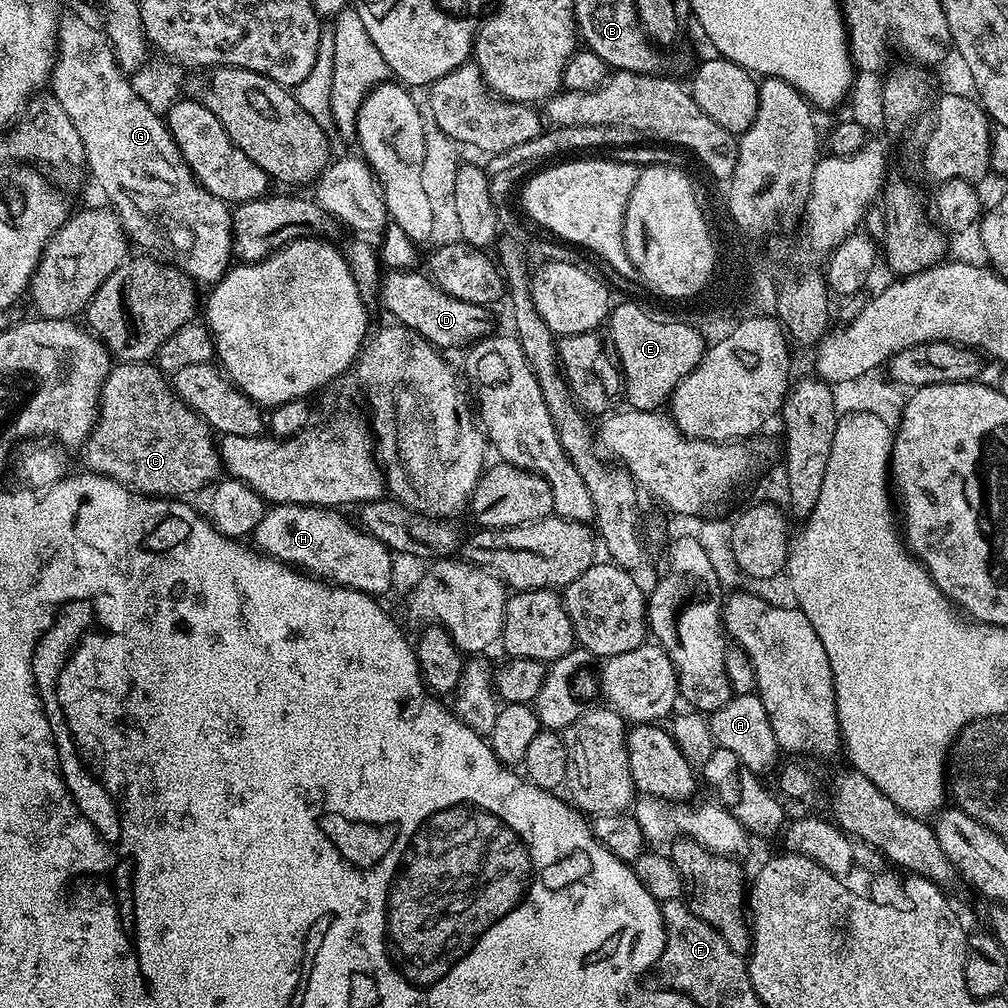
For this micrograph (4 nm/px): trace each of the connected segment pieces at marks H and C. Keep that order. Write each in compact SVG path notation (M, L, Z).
M273 504L264 513L258 526L252 531L251 539L255 547L266 556L273 556L297 570L303 570L338 588L353 588L368 596L383 597L383 592L392 588L393 553L378 538L366 534L359 523L347 520L343 511L330 508L317 508L314 504Z
M120 362L111 368L108 372L106 382L100 387L100 415L96 418L96 425L93 426L87 442L82 445L82 453L83 452L84 460L88 463L85 464L87 471L98 472L101 476L109 476L111 480L116 480L122 486L126 486L129 492L141 492L143 496L184 498L187 497L187 492L196 492L199 488L206 487L205 489L207 489L209 486L215 485L222 472L218 440L214 435L212 428L194 409L190 406L186 406L180 401L175 392L172 391L169 377L152 362L141 362L138 364Z

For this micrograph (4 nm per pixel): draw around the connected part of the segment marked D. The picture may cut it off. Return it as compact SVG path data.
M392 270L381 279L379 303L384 303L385 310L396 319L393 321L397 325L408 328L441 350L460 347L463 349L475 341L483 340L493 331L492 316L488 313L491 311L485 305L462 302L462 298L446 294L423 271L418 271Z

